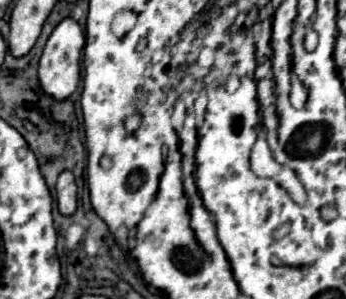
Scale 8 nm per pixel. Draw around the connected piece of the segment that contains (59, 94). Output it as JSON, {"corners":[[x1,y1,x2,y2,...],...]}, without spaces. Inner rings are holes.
{"corners":[[73,18,57,24,57,28,51,32,51,36,45,44,45,50,43,50,43,56,39,62,39,82,41,82,41,88,45,90,45,94,53,96,55,100,65,100,77,90,79,72,81,72,79,60,81,60,83,46,85,46,85,34]]}

